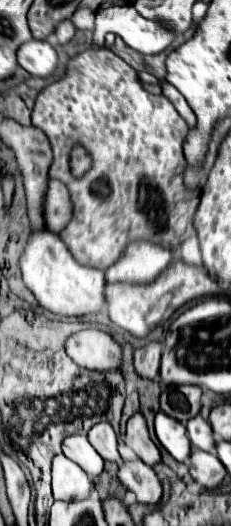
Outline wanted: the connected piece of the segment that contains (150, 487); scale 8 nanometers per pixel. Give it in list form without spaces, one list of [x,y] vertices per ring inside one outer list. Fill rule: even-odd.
[[[141,460],[127,462],[119,468],[119,480],[127,490],[131,490],[139,504],[155,506],[163,496],[163,486],[153,472],[151,466],[147,466]]]

